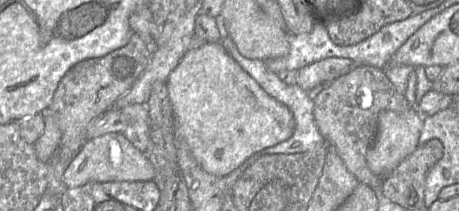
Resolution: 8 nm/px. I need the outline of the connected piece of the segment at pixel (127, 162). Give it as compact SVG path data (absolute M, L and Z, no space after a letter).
M109 133L87 140L66 169L63 180L67 188L91 182L153 181L155 168L149 157L138 150L122 133Z

